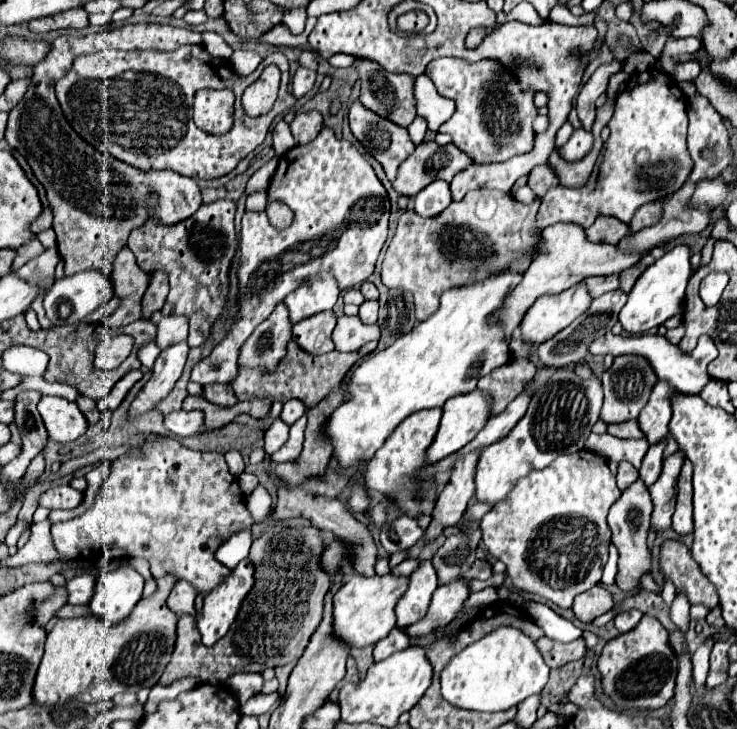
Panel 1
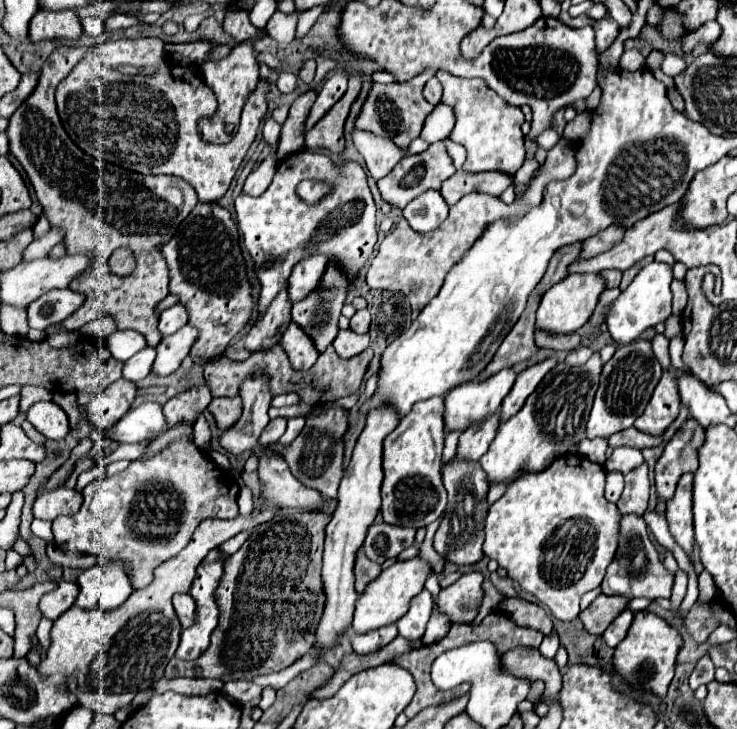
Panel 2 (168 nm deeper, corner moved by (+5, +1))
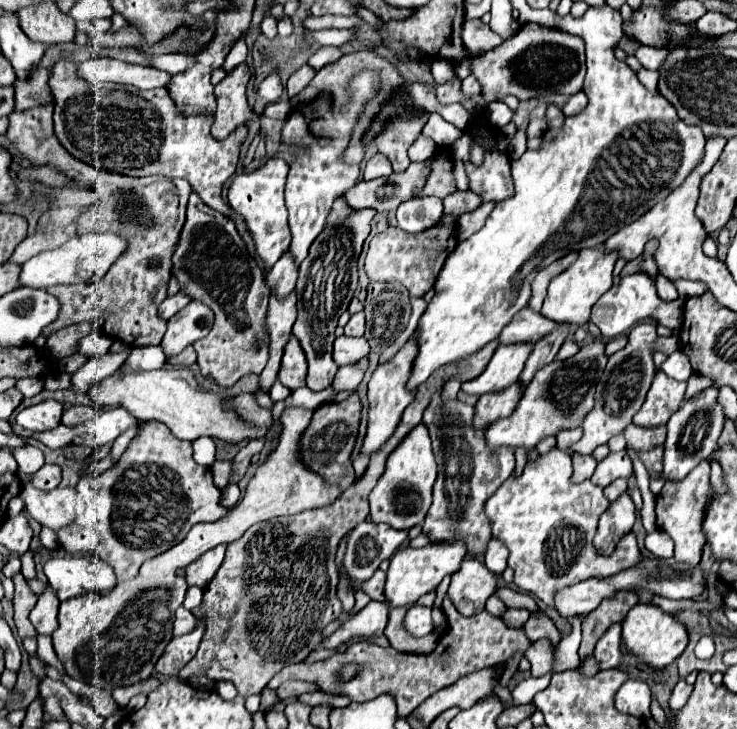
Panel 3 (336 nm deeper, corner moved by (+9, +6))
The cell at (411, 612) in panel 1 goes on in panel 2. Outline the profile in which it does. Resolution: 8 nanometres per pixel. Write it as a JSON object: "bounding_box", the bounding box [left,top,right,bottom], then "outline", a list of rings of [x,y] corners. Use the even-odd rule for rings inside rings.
{"bounding_box":[396,590,432,640],"outline":[[[422,590],[422,594],[418,594],[418,598],[414,598],[414,602],[410,604],[408,614],[396,622],[400,636],[406,640],[420,640],[424,636],[430,614],[432,614],[432,596],[428,590]]]}

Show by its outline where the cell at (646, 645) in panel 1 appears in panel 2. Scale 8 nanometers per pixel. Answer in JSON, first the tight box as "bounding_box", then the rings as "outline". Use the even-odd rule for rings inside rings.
{"bounding_box":[614,610,684,698],"outline":[[[646,610],[634,612],[634,622],[628,630],[628,636],[614,650],[614,668],[632,688],[650,690],[662,698],[666,696],[666,690],[674,676],[674,664],[682,644],[684,640],[680,632],[674,626],[670,626],[666,620]]]}

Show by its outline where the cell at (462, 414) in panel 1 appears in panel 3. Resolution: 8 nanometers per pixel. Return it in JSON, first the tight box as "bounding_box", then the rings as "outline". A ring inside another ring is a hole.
{"bounding_box":[462,345,532,395],"outline":[[[500,345],[492,361],[484,369],[484,373],[472,381],[462,383],[462,391],[486,395],[486,393],[506,389],[506,385],[512,385],[518,381],[530,351],[532,351],[532,345]]]}

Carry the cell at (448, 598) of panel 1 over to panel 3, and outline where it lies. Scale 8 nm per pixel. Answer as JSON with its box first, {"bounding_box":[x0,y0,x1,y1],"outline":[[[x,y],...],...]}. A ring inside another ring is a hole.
{"bounding_box":[448,557,496,617],"outline":[[[468,557],[462,561],[462,569],[452,575],[448,597],[452,599],[456,611],[464,617],[480,613],[486,599],[496,589],[496,575],[486,569],[484,563]]]}

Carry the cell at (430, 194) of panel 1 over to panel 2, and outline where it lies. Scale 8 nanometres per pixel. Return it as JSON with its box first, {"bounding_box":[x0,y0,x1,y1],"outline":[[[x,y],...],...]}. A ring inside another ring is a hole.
{"bounding_box":[404,190,448,234],"outline":[[[428,190],[426,194],[414,198],[406,208],[404,208],[404,218],[408,220],[410,228],[426,234],[432,232],[434,228],[440,226],[448,216],[448,204],[436,190]]]}

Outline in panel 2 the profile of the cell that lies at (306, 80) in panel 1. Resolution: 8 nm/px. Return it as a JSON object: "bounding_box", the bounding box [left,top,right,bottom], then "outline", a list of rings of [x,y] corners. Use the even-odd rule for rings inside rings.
{"bounding_box":[276,74,296,94],"outline":[[[280,74],[276,80],[276,86],[282,94],[290,94],[296,88],[296,76],[294,74]]]}

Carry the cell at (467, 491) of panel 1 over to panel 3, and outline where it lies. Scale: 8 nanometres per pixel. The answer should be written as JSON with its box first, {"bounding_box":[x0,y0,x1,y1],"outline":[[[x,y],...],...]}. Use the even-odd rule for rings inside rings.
{"bounding_box":[472,383,522,431],"outline":[[[518,383],[498,393],[482,395],[476,403],[476,413],[474,413],[474,423],[472,423],[474,431],[486,431],[498,419],[512,415],[520,397],[522,397],[522,389],[518,387]]]}

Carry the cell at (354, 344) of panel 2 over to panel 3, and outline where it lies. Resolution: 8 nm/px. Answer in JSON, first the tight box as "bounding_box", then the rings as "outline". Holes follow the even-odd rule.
{"bounding_box":[334,335,370,365],"outline":[[[340,335],[334,341],[334,361],[338,365],[352,365],[358,359],[366,357],[370,351],[368,341],[364,337],[346,337]]]}

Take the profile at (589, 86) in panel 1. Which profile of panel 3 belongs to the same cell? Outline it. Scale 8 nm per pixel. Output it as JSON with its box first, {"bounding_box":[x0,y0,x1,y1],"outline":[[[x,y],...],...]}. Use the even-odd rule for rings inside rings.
{"bounding_box":[546,105,566,129],"outline":[[[550,105],[550,107],[548,107],[548,111],[546,111],[546,123],[548,123],[550,129],[562,125],[564,119],[566,119],[566,117],[564,117],[564,113],[562,113],[560,107],[556,107],[556,105]]]}

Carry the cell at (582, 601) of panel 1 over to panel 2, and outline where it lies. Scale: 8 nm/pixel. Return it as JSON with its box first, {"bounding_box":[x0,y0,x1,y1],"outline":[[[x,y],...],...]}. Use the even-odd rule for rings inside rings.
{"bounding_box":[580,596,628,636],"outline":[[[598,596],[584,612],[580,612],[580,620],[584,624],[584,628],[594,634],[594,636],[602,636],[604,630],[614,622],[614,618],[628,608],[628,600],[626,598],[604,598]]]}

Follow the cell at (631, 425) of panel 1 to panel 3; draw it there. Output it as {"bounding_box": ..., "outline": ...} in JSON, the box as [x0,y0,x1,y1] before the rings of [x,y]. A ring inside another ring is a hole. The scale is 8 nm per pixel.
{"bounding_box":[624,425,666,451],"outline":[[[628,425],[624,429],[624,437],[626,437],[626,449],[630,451],[650,451],[658,445],[664,443],[666,439],[666,427],[638,427],[638,425]]]}

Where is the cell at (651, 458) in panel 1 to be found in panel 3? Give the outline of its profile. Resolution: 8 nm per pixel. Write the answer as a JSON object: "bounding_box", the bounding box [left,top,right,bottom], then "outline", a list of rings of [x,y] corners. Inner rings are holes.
{"bounding_box":[594,493,636,553],"outline":[[[622,493],[618,501],[612,501],[610,507],[602,513],[600,523],[598,523],[598,533],[594,537],[594,545],[600,553],[610,553],[616,545],[616,541],[632,529],[636,521],[636,511],[634,511],[634,501],[630,493]]]}

